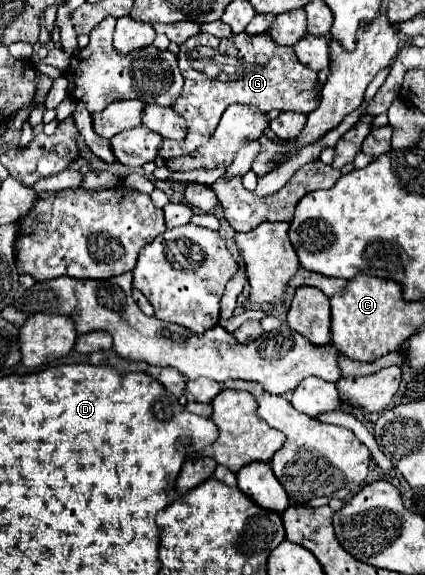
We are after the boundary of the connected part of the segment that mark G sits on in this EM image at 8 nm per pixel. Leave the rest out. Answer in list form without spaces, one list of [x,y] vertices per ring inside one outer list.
[[[201,32],[179,46],[177,58],[185,86],[173,108],[185,118],[189,132],[183,142],[163,142],[163,150],[159,150],[159,156],[163,158],[185,156],[207,144],[221,114],[233,102],[257,106],[265,114],[275,108],[283,112],[293,110],[309,114],[319,106],[315,100],[317,72],[303,66],[299,58],[295,58],[293,48],[277,46],[269,34],[235,34],[231,38],[215,38]]]

